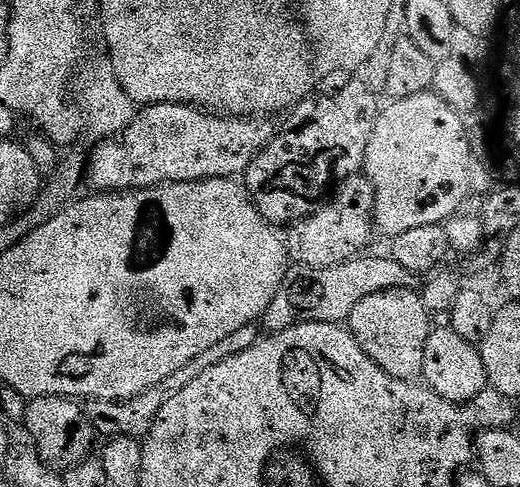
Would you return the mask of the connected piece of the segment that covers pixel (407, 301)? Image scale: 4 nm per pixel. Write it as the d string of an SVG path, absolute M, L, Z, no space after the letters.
M394 287L365 297L353 308L349 320L352 337L389 373L389 377L418 380L423 374L426 341L433 330L432 314L425 309L419 291L409 287Z

